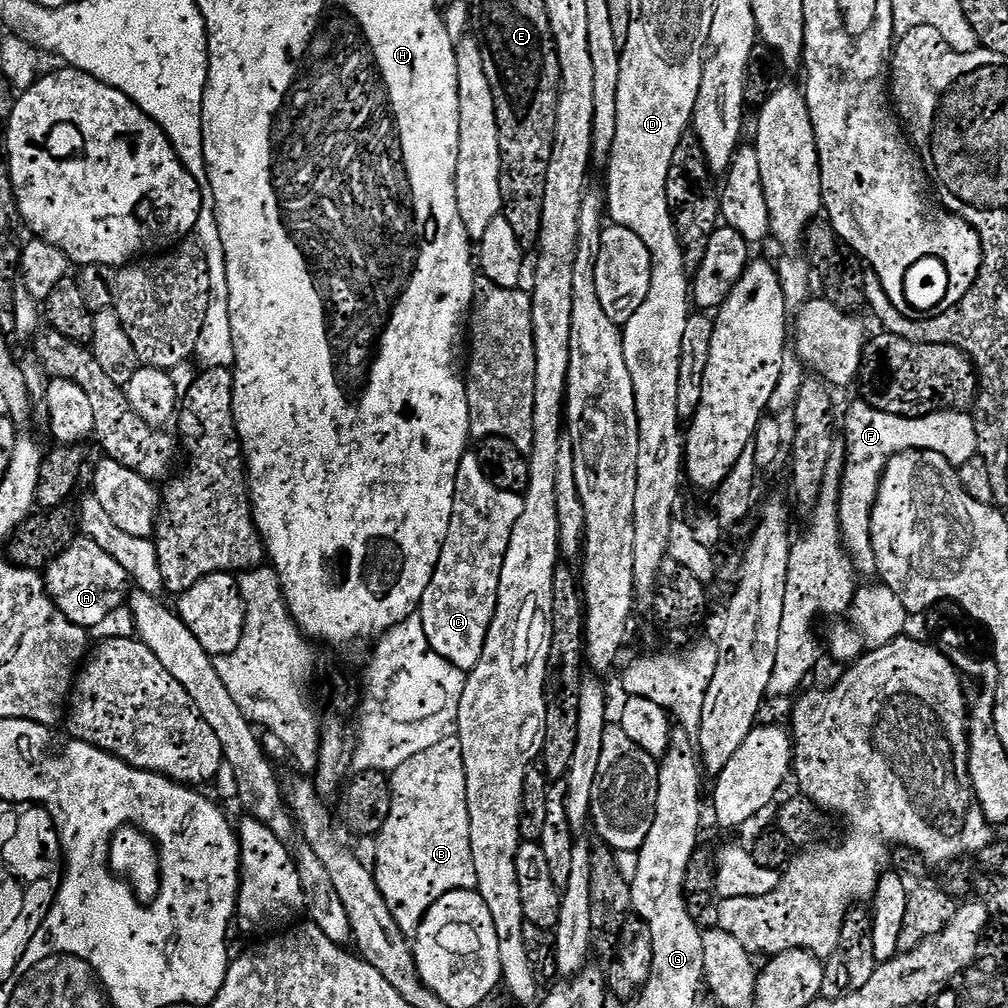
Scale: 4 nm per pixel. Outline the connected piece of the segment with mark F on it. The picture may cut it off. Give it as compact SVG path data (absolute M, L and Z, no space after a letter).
M858 400L846 414L843 482L840 486L840 537L859 575L877 575L877 556L873 550L872 512L887 460L900 452L939 452L957 468L978 454L979 433L971 415L953 410L932 410L911 417L892 415L864 400Z

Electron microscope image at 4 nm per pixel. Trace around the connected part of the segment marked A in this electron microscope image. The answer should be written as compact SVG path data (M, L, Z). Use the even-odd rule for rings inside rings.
M78 538L64 553L47 565L46 583L48 594L58 610L85 630L91 630L102 622L112 610L129 599L130 579L127 571L122 568L98 542L89 538Z

